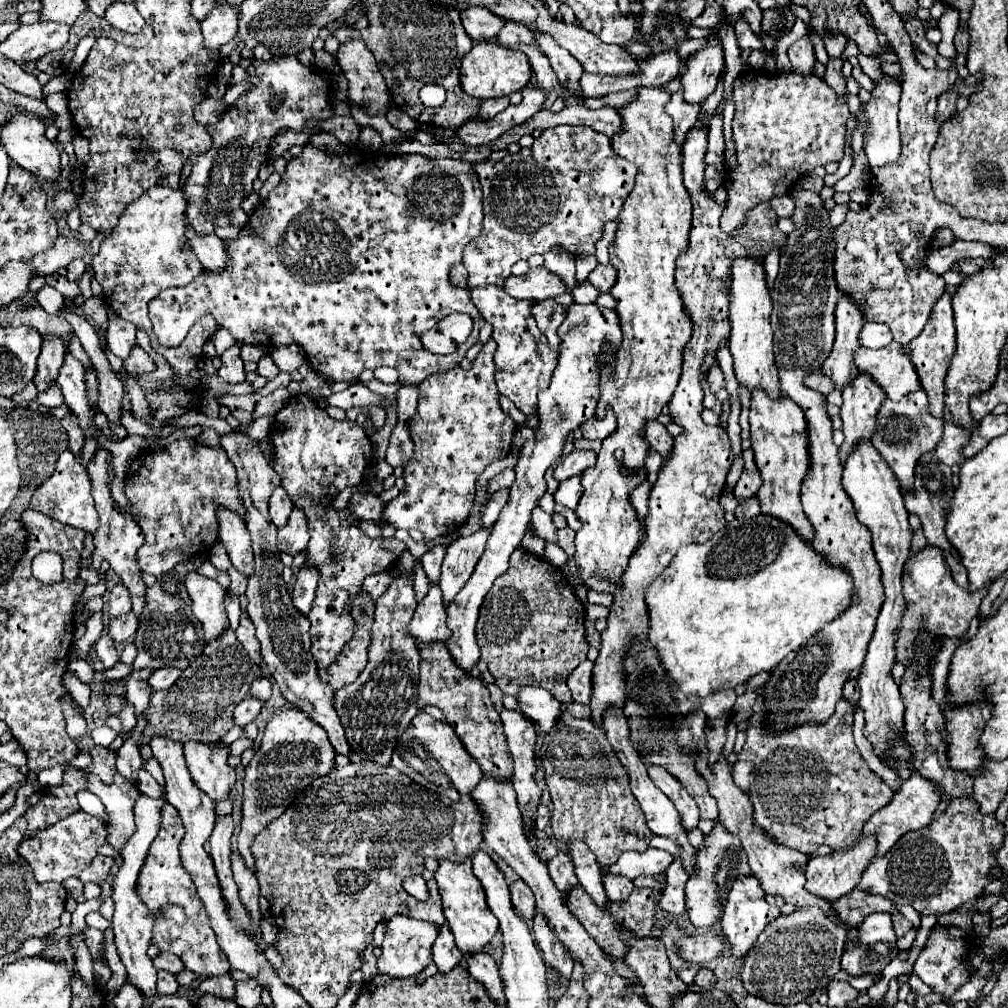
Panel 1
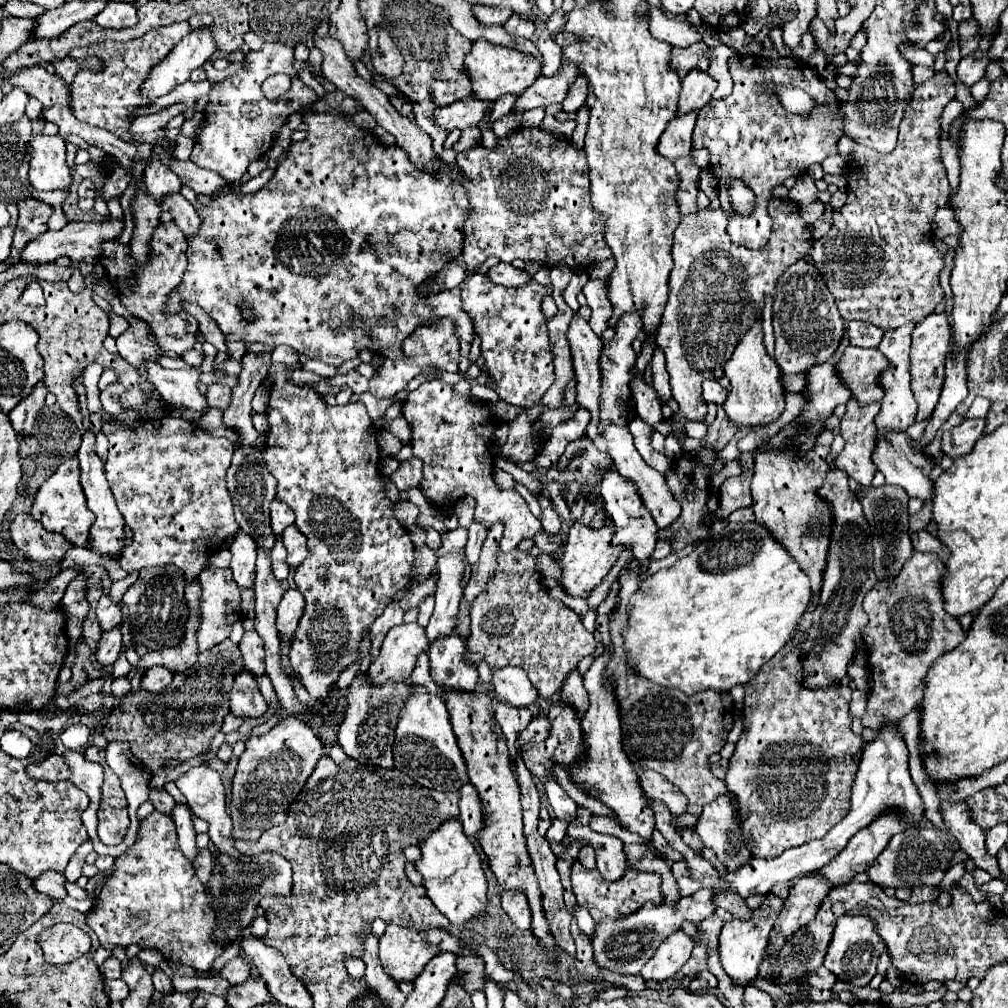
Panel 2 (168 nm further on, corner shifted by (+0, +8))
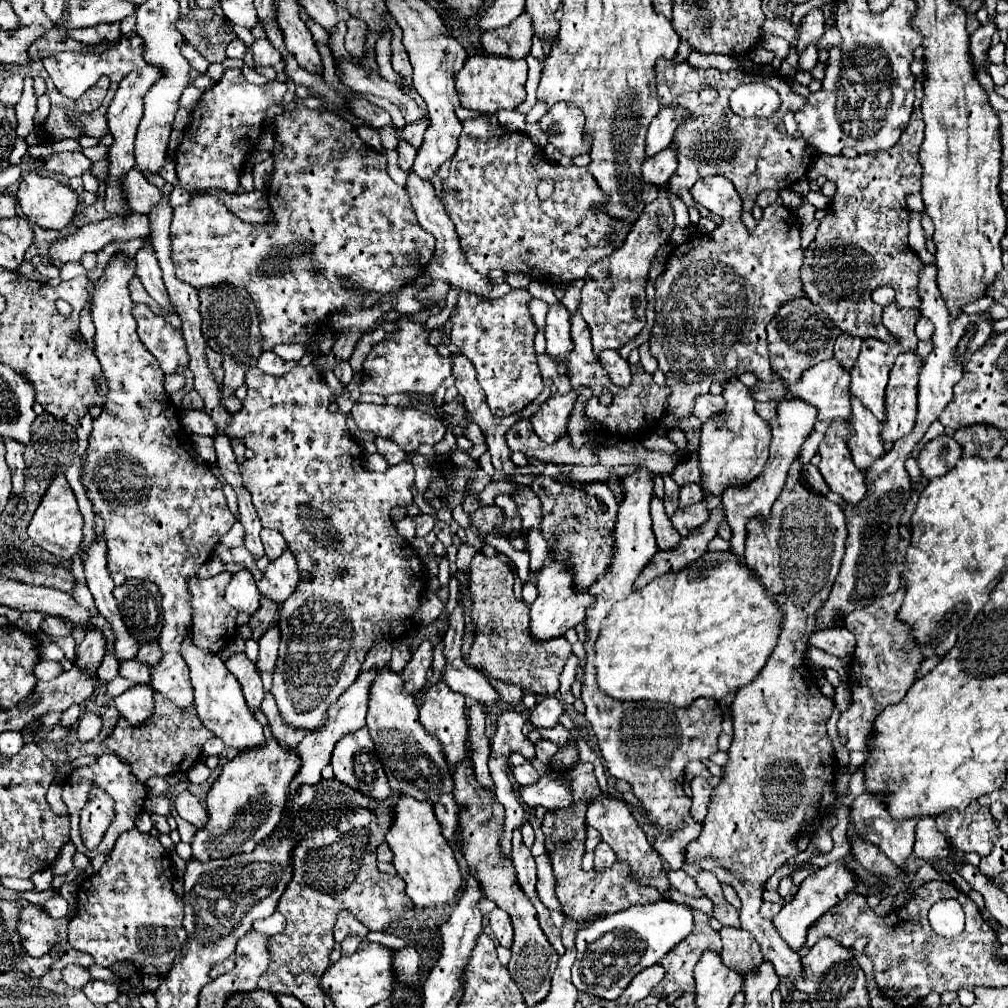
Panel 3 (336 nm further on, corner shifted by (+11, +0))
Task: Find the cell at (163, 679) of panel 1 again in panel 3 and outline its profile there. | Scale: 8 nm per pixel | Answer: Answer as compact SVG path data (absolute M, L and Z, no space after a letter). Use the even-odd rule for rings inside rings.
M133 686L115 698L115 708L131 726L143 726L153 716L153 690L149 686Z

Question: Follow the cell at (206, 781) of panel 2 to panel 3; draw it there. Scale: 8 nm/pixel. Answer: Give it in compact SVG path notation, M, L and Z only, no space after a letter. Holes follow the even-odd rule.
M187 790L177 796L175 806L177 806L177 812L179 812L179 816L181 816L183 820L191 822L195 828L205 826L205 822L207 822L207 810L205 810L205 808L199 804L199 800L197 800L193 794L189 794Z

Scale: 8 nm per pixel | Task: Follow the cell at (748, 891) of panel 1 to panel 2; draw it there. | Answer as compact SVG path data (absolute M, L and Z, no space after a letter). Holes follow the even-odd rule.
M766 894L764 902L754 910L752 918L748 918L748 920L732 918L730 922L724 924L724 928L720 932L720 940L718 940L720 962L722 962L722 968L726 970L726 974L734 982L748 984L750 980L754 980L758 976L758 966L760 966L760 962L766 954L766 946L768 946L768 934L774 928L774 920L776 920L780 908L782 908L782 900L776 898L774 894Z

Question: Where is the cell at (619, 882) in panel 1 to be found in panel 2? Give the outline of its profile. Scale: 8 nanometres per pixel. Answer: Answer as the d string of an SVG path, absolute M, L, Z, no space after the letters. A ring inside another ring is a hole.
M578 820L568 824L568 836L576 840L586 840L594 848L596 868L606 880L616 882L626 874L626 854L622 850L622 840L594 832L590 826L580 824Z

